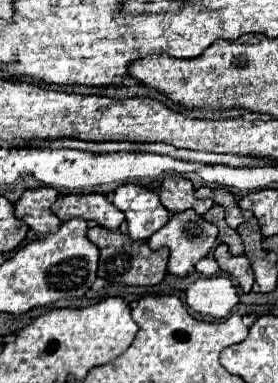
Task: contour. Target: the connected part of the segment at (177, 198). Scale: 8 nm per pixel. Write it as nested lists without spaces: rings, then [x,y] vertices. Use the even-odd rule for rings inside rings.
[[[167,174],[163,178],[161,188],[159,188],[159,198],[165,204],[165,208],[173,214],[183,212],[187,208],[193,208],[197,214],[205,214],[213,206],[211,198],[197,200],[193,194],[191,180],[183,178],[179,174]]]

